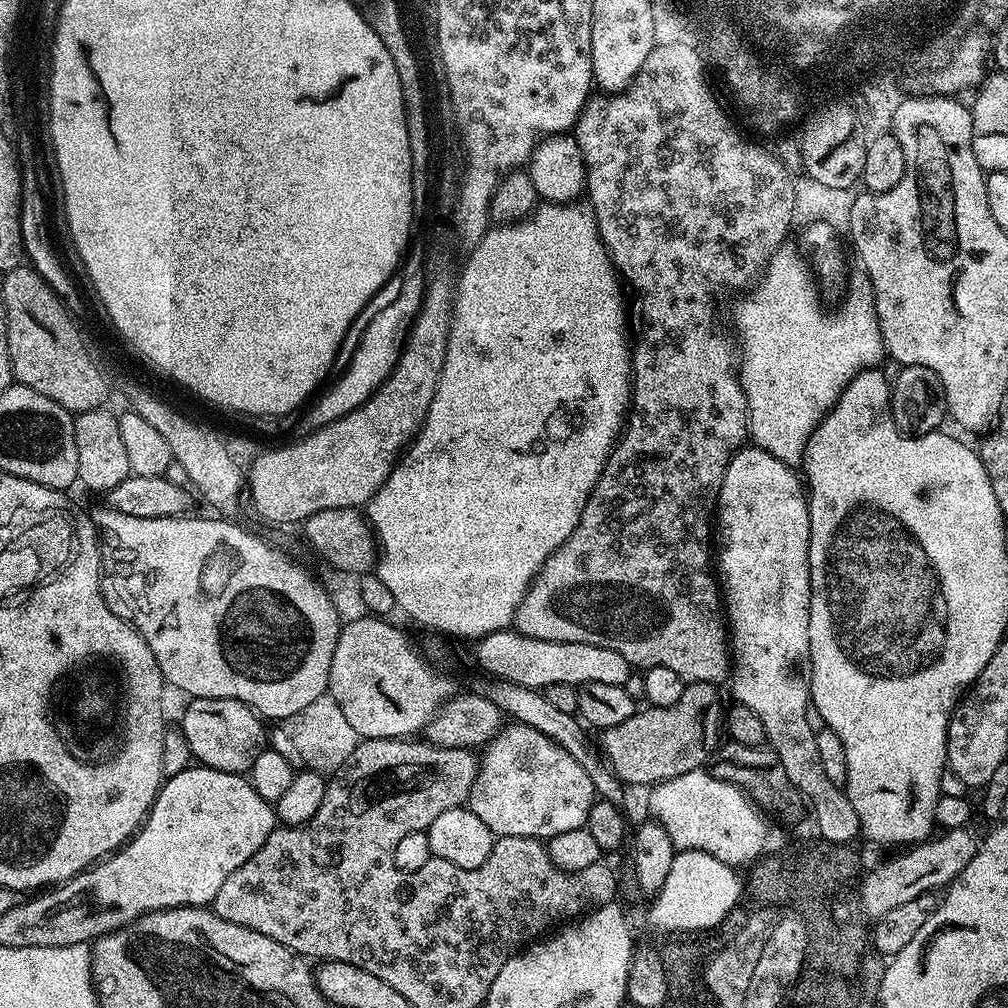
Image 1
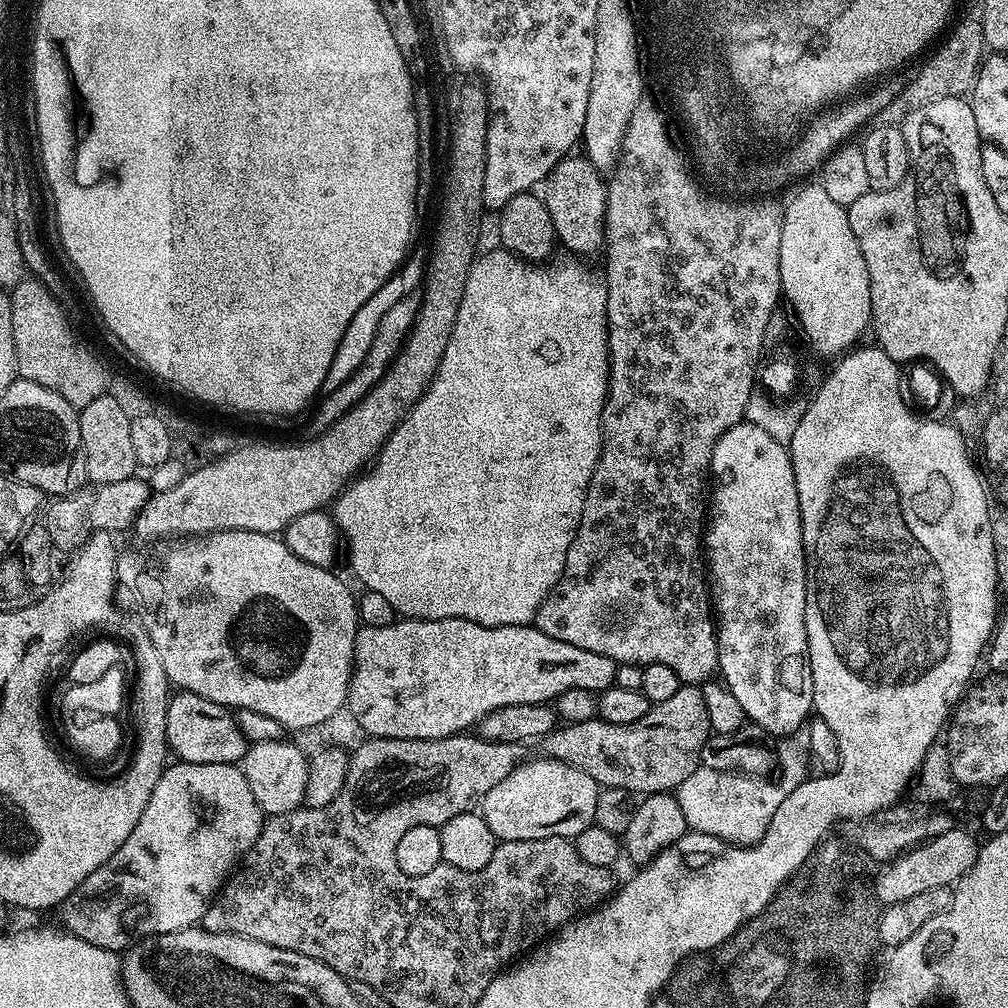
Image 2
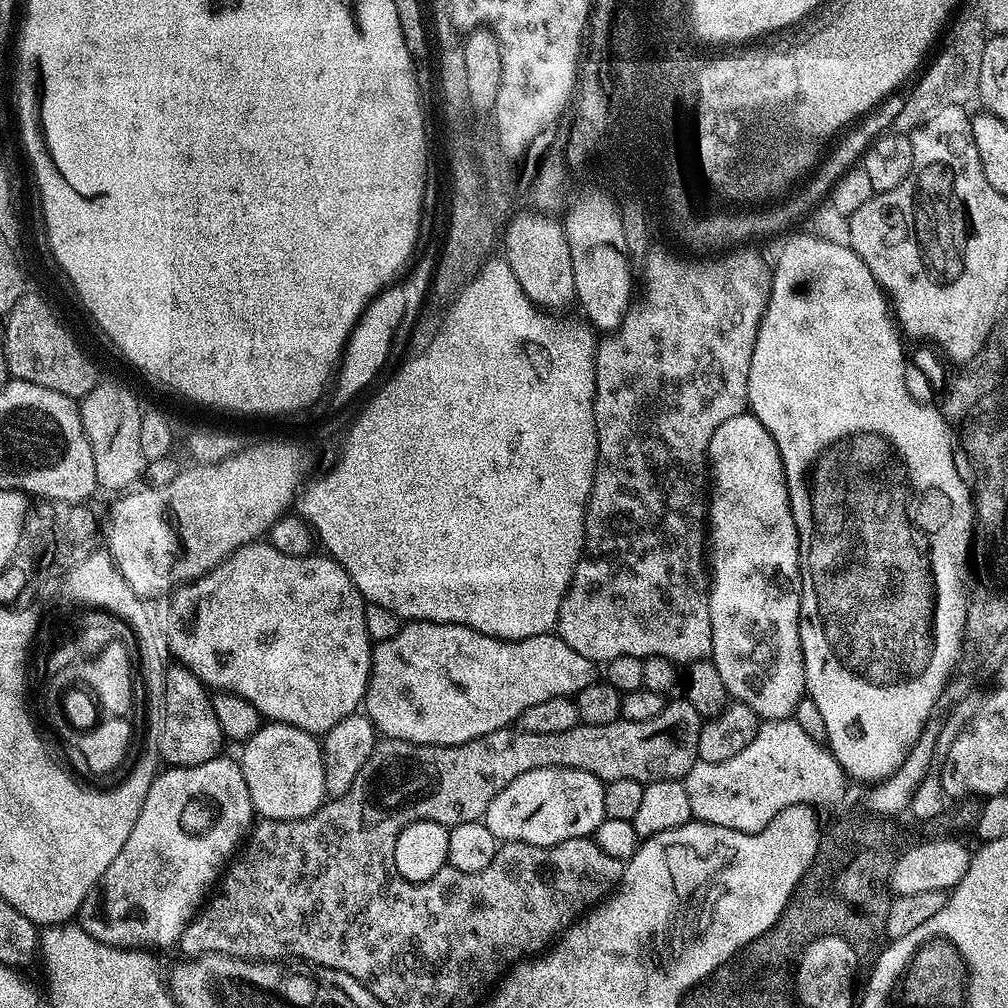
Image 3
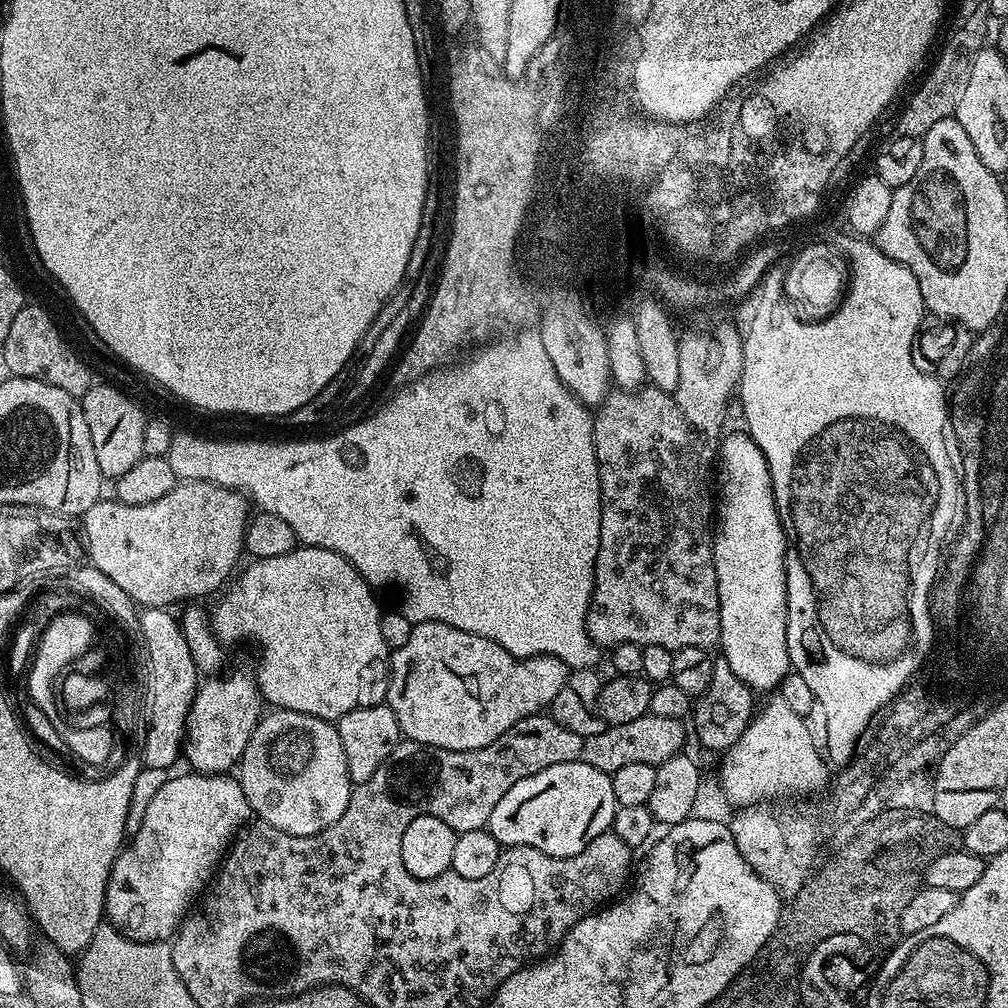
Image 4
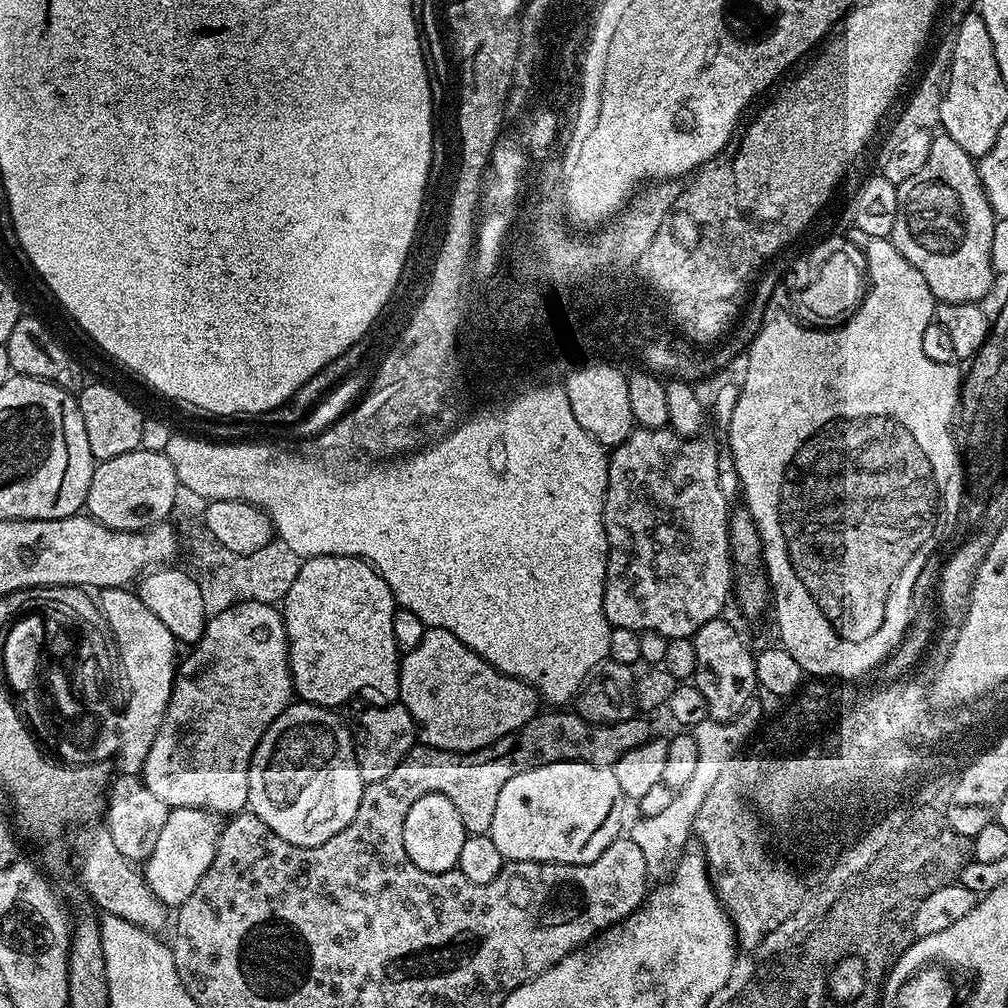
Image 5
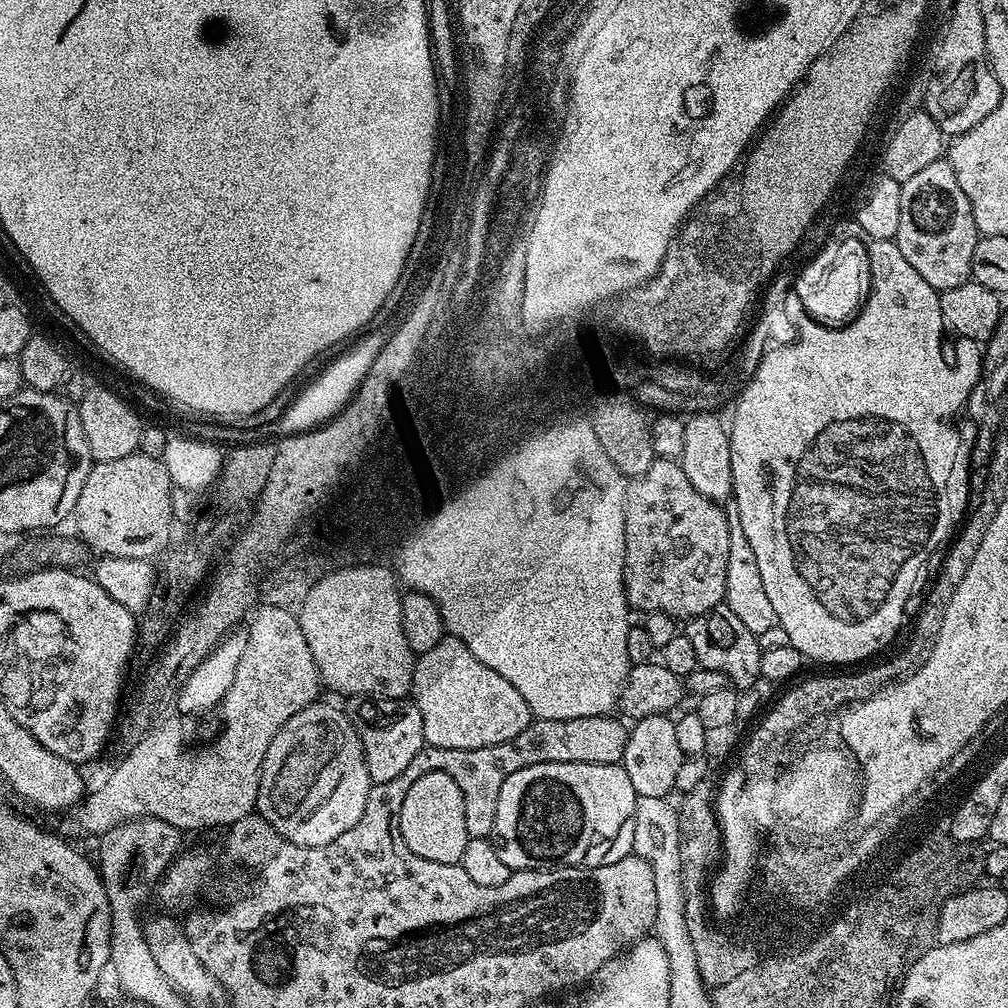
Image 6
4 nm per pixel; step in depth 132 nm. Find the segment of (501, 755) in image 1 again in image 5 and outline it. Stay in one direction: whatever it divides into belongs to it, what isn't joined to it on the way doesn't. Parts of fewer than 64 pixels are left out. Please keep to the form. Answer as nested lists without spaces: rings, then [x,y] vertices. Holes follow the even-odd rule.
[[[554,762],[526,770],[498,794],[494,806],[494,822],[490,826],[490,835],[494,846],[503,854],[505,861],[529,860],[534,863],[552,864],[589,864],[610,846],[622,834],[624,824],[624,804],[622,786],[614,778],[611,768],[599,768],[586,762]]]

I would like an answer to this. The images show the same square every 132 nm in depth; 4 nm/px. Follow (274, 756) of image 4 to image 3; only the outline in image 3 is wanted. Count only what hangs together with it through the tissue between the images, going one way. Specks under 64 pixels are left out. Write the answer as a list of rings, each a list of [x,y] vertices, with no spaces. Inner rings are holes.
[[[268,722],[243,741],[242,748],[244,753],[238,756],[242,778],[246,778],[253,809],[263,819],[305,820],[326,803],[324,749],[313,733],[289,724]]]

